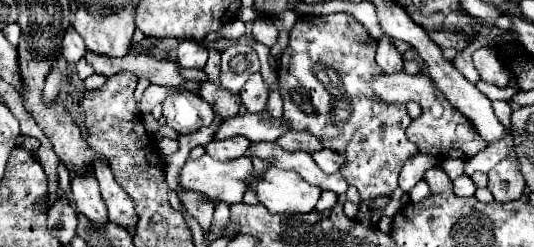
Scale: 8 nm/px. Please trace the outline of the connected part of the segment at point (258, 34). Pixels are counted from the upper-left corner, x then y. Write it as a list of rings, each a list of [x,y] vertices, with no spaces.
[[[257,18],[255,22],[253,22],[253,38],[257,40],[257,42],[261,42],[261,44],[265,44],[265,46],[275,46],[275,42],[277,42],[277,28],[275,28],[275,24],[273,24],[273,20],[271,18]]]

